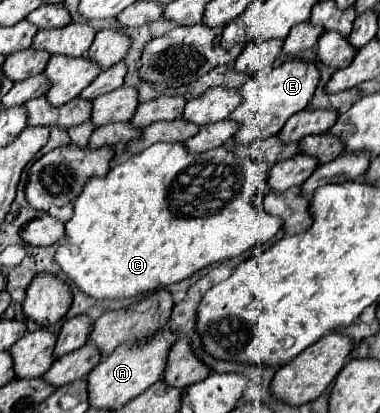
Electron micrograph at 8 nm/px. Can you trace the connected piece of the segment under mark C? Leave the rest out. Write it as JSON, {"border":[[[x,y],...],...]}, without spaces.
{"border":[[[155,143],[153,147],[149,147],[149,149],[145,149],[137,155],[131,155],[125,163],[119,163],[119,165],[111,167],[105,177],[91,177],[89,179],[83,193],[75,201],[75,215],[65,223],[69,243],[61,245],[57,249],[55,259],[61,265],[61,269],[69,275],[69,279],[73,279],[75,285],[83,293],[87,293],[95,299],[127,299],[127,297],[133,297],[133,295],[139,295],[139,293],[147,293],[147,291],[155,291],[159,287],[173,285],[177,281],[183,281],[183,279],[191,277],[193,273],[197,273],[199,269],[203,269],[211,263],[219,263],[219,261],[241,255],[249,247],[271,239],[281,229],[283,221],[279,217],[265,213],[263,209],[259,209],[253,203],[253,199],[263,195],[265,185],[267,185],[267,177],[269,177],[269,167],[261,159],[241,159],[233,151],[227,151],[225,147],[215,147],[215,149],[209,149],[209,151],[203,151],[203,153],[189,153],[185,143]]]}

